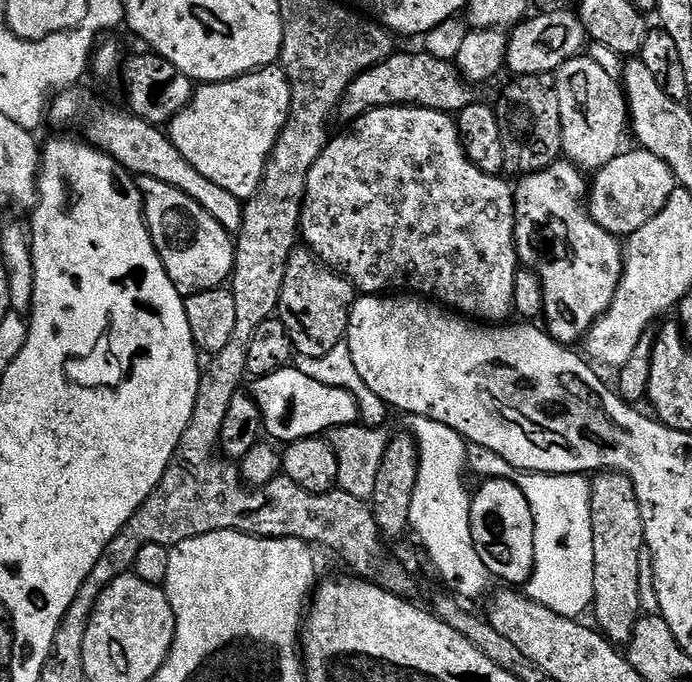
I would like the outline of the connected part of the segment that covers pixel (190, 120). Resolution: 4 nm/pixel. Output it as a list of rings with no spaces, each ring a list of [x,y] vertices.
[[[269,66],[257,68],[236,80],[223,80],[221,84],[200,84],[193,91],[192,101],[167,125],[168,137],[178,146],[178,154],[194,166],[205,178],[210,178],[222,190],[230,190],[234,198],[249,201],[264,180],[268,159],[287,124],[291,112],[291,86],[283,68]]]

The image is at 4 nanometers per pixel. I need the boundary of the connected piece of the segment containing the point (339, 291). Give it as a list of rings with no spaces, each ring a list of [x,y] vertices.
[[[297,246],[286,262],[278,319],[286,326],[286,334],[290,334],[297,353],[324,356],[345,339],[352,305],[357,299],[358,293],[348,279],[321,264],[307,246]]]

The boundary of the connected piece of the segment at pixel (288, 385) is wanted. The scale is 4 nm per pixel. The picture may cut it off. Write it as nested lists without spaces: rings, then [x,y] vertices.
[[[293,366],[278,370],[269,376],[261,376],[255,384],[255,398],[264,419],[264,432],[272,435],[273,437],[269,437],[281,445],[287,446],[295,440],[305,440],[311,436],[323,437],[328,434],[324,432],[330,431],[331,428],[343,430],[351,424],[361,423],[354,394],[334,386],[322,385]]]

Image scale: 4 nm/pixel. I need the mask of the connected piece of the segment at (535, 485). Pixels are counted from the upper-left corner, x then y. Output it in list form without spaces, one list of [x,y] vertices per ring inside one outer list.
[[[421,416],[415,417],[411,421],[410,431],[416,438],[416,443],[420,446],[420,469],[418,470],[418,486],[414,486],[414,502],[410,506],[410,518],[412,519],[410,528],[416,536],[420,539],[422,547],[428,551],[428,556],[432,559],[432,564],[436,567],[436,572],[449,584],[451,591],[455,593],[457,597],[463,598],[465,601],[472,600],[475,596],[480,596],[488,588],[490,583],[490,577],[486,566],[482,562],[482,558],[478,558],[478,550],[474,546],[474,538],[472,537],[472,527],[470,526],[470,510],[472,509],[471,503],[466,502],[466,496],[464,500],[464,457],[468,462],[469,468],[479,477],[479,479],[506,479],[515,480],[516,485],[522,490],[522,494],[526,496],[528,504],[530,504],[531,514],[534,516],[534,554],[536,555],[536,567],[532,571],[533,576],[528,579],[526,585],[526,594],[534,602],[538,602],[542,606],[546,606],[550,610],[554,610],[558,614],[563,616],[570,616],[573,618],[583,617],[583,612],[586,613],[592,606],[592,595],[594,594],[594,534],[592,533],[592,519],[590,518],[590,490],[592,489],[591,483],[583,475],[578,476],[566,476],[566,475],[550,475],[548,473],[518,473],[518,470],[512,466],[504,458],[495,454],[494,451],[486,449],[484,446],[479,446],[477,443],[466,443],[464,437],[459,436],[454,430],[450,430],[450,426],[442,426],[442,422],[434,422],[433,420],[427,420]]]

